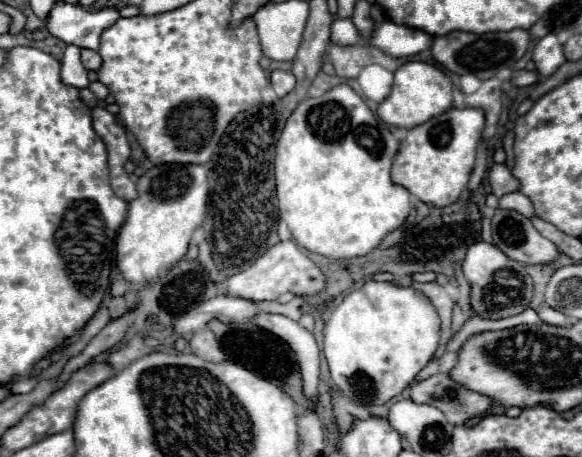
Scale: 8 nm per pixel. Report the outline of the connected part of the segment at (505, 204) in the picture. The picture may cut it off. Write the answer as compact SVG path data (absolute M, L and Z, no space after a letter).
M509 192L509 194L501 196L499 208L501 210L515 210L515 212L521 212L523 216L527 216L527 218L533 218L533 204L521 192Z

